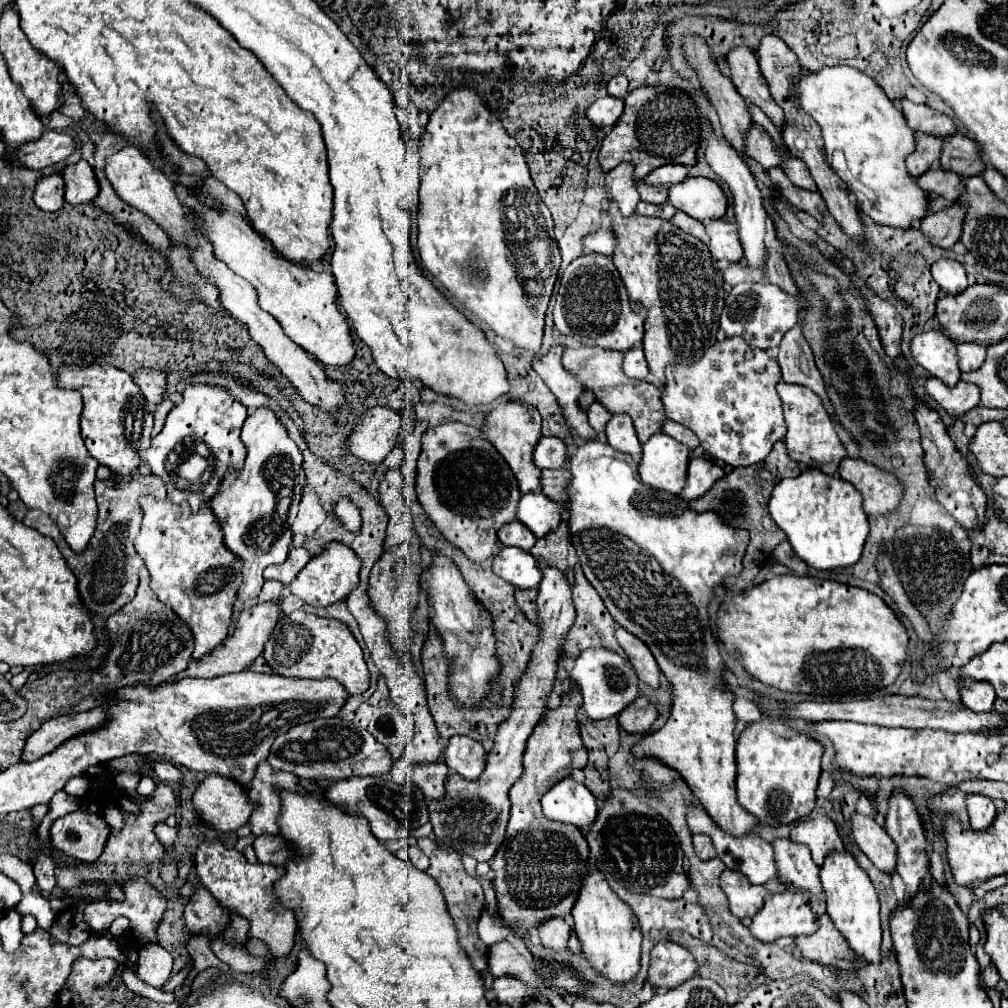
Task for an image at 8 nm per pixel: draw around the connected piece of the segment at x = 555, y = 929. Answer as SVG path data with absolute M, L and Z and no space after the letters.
M549 919L545 921L545 925L537 925L537 933L543 945L553 949L565 949L571 933L571 925L565 919Z

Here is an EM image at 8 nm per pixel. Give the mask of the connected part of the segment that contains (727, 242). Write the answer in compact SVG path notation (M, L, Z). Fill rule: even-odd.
M717 219L717 221L709 221L705 227L707 227L707 233L711 237L709 249L711 249L715 259L741 261L743 249L741 249L741 241L737 237L737 225L735 223Z

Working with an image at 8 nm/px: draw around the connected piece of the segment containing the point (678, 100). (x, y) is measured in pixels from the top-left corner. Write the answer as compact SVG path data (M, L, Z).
M657 85L657 89L641 87L633 89L625 97L625 113L621 121L605 135L599 151L599 163L603 171L611 171L623 161L633 161L635 177L643 179L661 165L695 165L699 141L699 109L683 89L663 85Z

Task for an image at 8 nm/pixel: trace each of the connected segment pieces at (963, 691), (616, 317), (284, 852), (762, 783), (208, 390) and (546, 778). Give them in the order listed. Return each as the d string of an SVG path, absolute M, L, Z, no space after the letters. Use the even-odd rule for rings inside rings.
M965 681L965 685L959 685L959 695L961 701L975 713L985 713L993 709L993 685L985 685L985 681Z
M585 253L577 257L575 261L571 261L571 265L563 273L563 279L555 297L553 321L563 335L571 337L573 341L581 345L589 345L589 347L597 345L603 349L627 351L623 361L625 375L633 379L649 377L649 367L647 367L643 349L635 347L635 345L641 345L641 339L643 339L645 309L641 309L641 313L635 313L631 309L627 289L611 257Z
M261 835L253 841L255 855L259 863L269 863L269 865L285 865L289 857L293 855L289 851L289 845L283 841L279 835Z
M763 715L761 721L747 723L737 739L737 797L741 807L755 815L761 823L767 823L771 827L787 825L791 821L807 817L817 801L815 791L821 775L821 755L823 745L817 739L791 729L777 717Z
M203 383L187 385L185 391L183 391L181 403L177 403L177 405L169 411L167 421L165 421L165 425L163 425L163 431L161 431L157 437L151 439L153 445L151 445L149 449L141 451L141 459L147 461L149 467L151 467L151 471L157 473L157 475L167 483L167 493L169 493L169 497L171 497L173 503L183 503L183 501L187 501L189 507L191 507L191 511L197 511L203 501L211 499L211 497L217 493L217 489L219 489L219 485L221 485L221 481L223 481L223 477L225 477L227 467L229 467L229 465L235 465L235 467L241 467L241 465L243 465L243 461L245 461L245 445L243 445L243 441L241 441L241 427L243 427L245 419L247 419L247 407L245 407L241 401L233 399L227 389L217 387L217 385L203 385ZM185 437L195 437L195 439L199 439L199 441L203 441L203 443L211 443L211 453L213 453L213 457L219 461L219 483L203 485L203 489L199 489L199 491L197 491L197 489L179 489L179 487L175 485L173 477L171 477L171 475L167 473L167 469L165 469L165 463L167 463L167 455L169 455L169 453L175 449L175 445L181 443Z
M577 689L565 691L561 697L561 705L557 709L547 709L533 733L527 739L525 749L525 773L517 779L517 783L509 791L511 799L511 819L507 825L505 841L491 859L491 869L495 873L495 891L497 891L497 907L501 917L509 927L519 925L521 929L529 929L549 917L567 917L575 905L577 893L581 883L587 875L587 859L589 859L589 845L579 829L573 825L565 825L561 821L549 821L541 811L541 797L563 777L571 775L571 769L587 765L587 749L579 735L579 713L581 707L581 693Z

